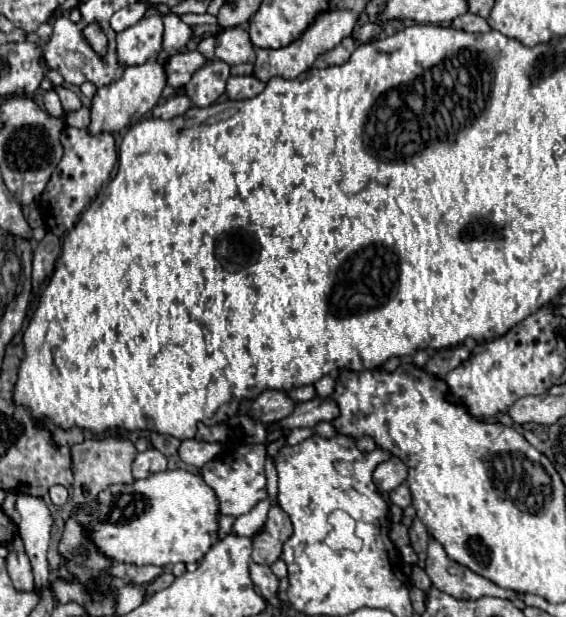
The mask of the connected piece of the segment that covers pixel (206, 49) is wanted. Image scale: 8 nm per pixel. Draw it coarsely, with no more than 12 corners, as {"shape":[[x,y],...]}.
{"shape":[[218,35],[204,37],[198,43],[198,51],[206,61],[214,59]]}

